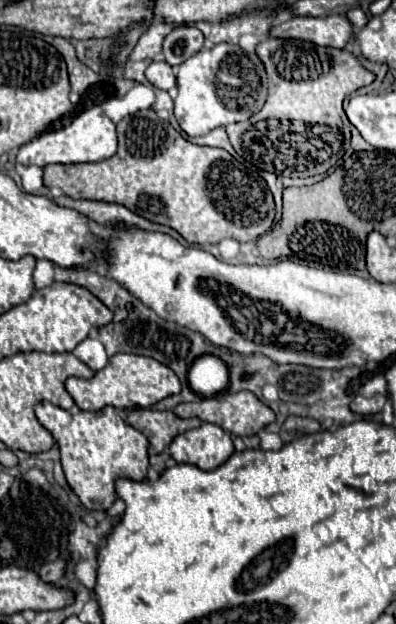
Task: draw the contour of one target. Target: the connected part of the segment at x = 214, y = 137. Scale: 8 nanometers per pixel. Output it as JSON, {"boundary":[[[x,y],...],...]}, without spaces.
{"boundary":[[[218,126],[216,130],[212,130],[212,132],[206,134],[206,136],[188,136],[188,140],[194,144],[204,144],[204,146],[220,146],[220,148],[228,150],[234,158],[245,164],[247,168],[250,167],[250,163],[237,155],[236,150],[232,148],[224,126]]]}

